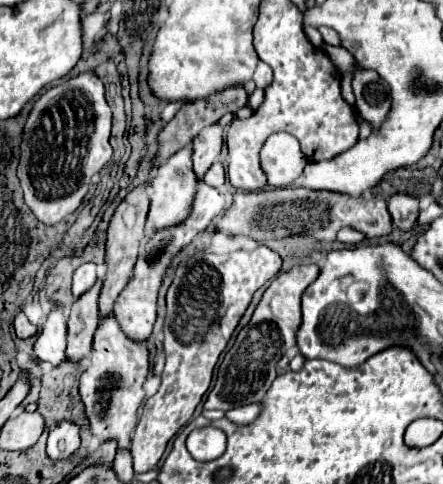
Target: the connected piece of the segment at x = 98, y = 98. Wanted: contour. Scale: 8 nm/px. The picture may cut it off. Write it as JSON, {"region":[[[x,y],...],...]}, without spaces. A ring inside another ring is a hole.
{"region":[[[82,72],[74,78],[60,80],[56,86],[46,90],[28,112],[22,142],[20,142],[20,162],[18,180],[24,190],[24,200],[36,218],[44,224],[58,224],[62,218],[72,214],[88,192],[90,180],[102,170],[102,166],[112,158],[110,138],[112,110],[104,98],[104,84],[94,72]]]}

